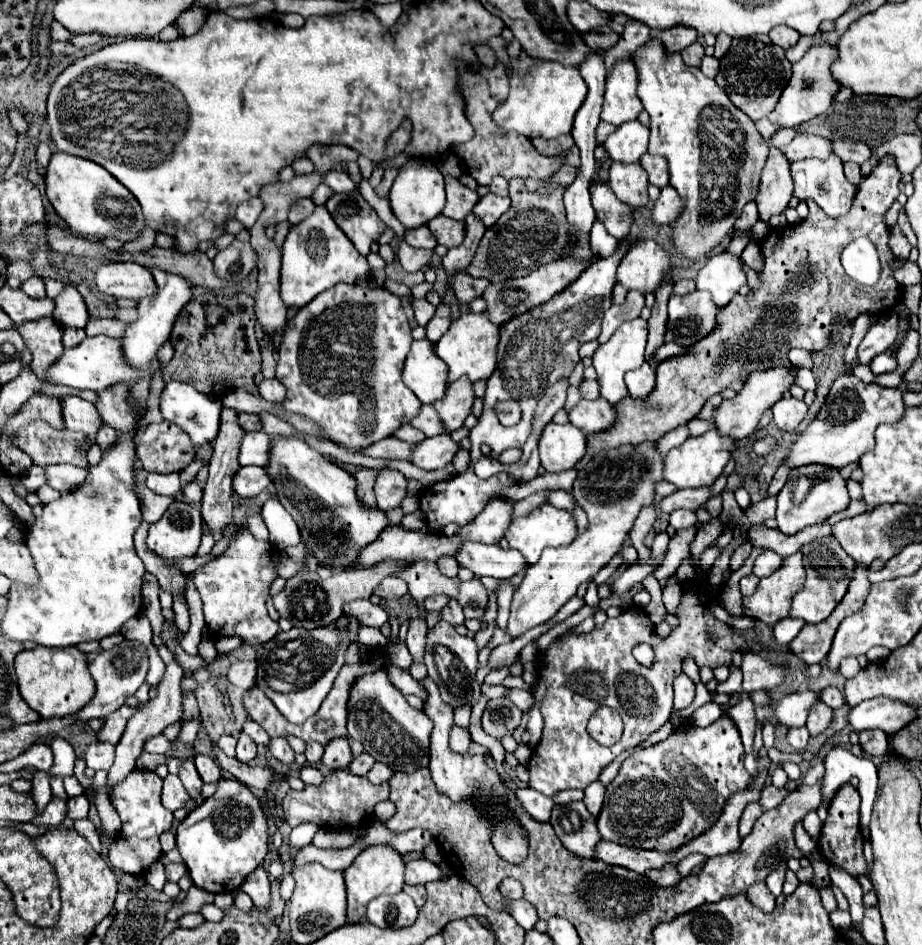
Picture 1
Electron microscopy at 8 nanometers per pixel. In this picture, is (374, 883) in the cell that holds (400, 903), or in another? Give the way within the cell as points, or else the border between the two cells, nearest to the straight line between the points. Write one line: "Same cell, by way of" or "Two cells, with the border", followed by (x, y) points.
Two cells, with the border (365, 918), (367, 904), (371, 900), (373, 900), (373, 898), (382, 895), (398, 894), (402, 891)

